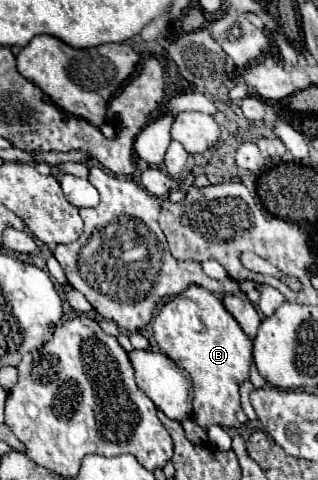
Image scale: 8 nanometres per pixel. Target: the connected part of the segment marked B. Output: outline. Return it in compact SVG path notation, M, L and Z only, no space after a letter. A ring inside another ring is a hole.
M197 285L187 287L163 305L153 323L153 331L161 351L191 375L195 389L193 419L201 429L207 431L211 425L237 429L249 421L241 409L239 385L245 382L245 377L249 379L253 343L215 293Z

